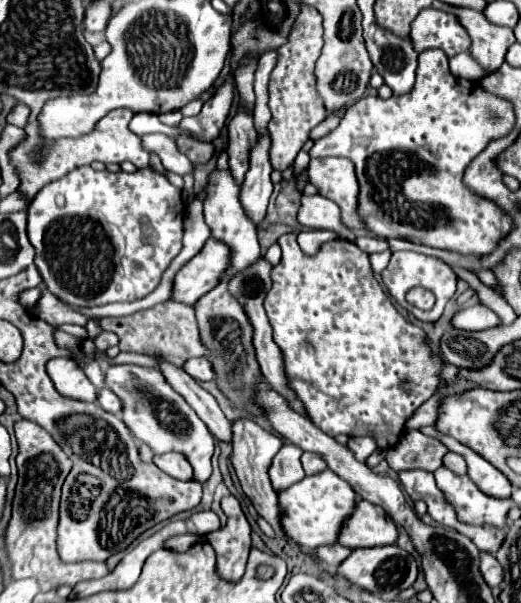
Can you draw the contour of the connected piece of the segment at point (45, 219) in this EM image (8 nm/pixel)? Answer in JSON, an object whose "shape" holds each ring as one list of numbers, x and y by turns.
{"shape":[[79,166,73,172,69,172,65,178,55,180,51,184,47,184,43,190,39,190,39,194,35,194,35,198,29,204,29,224,27,224,27,232,29,232,29,240,35,248,35,266,43,278,43,284,47,290,51,290,51,294,55,294,61,302,67,302,71,306,101,306,101,304,111,304,111,302,133,302,139,298,145,298,147,294,151,294,157,284,161,282,163,272,167,270,167,266,171,264,171,260,181,252,181,240,183,240,183,216,185,216,187,204,183,198,183,192,179,188,175,188,163,174,151,170,151,168,143,168,137,170,133,174,127,172,97,172,91,166]]}

